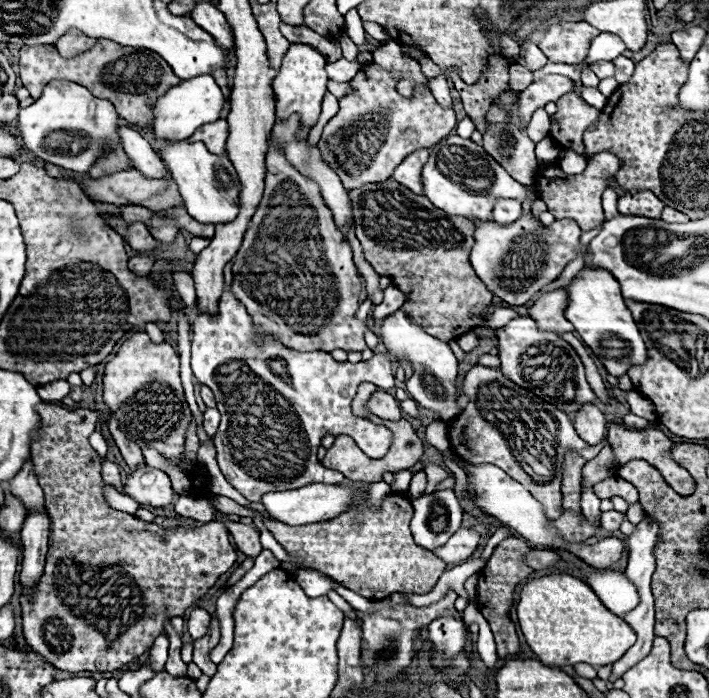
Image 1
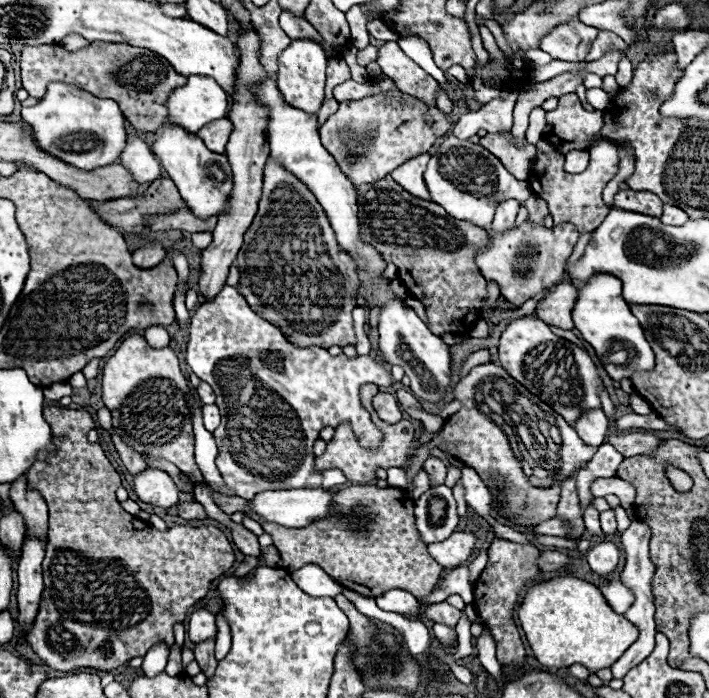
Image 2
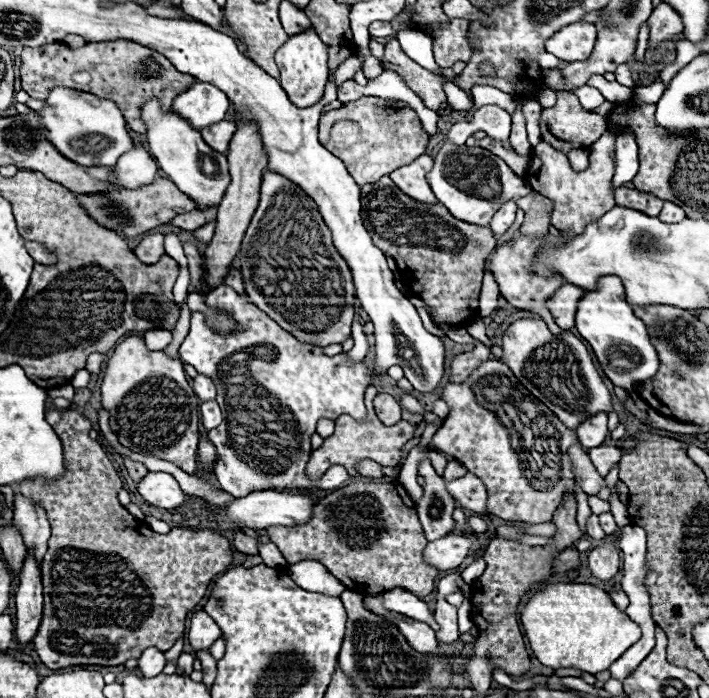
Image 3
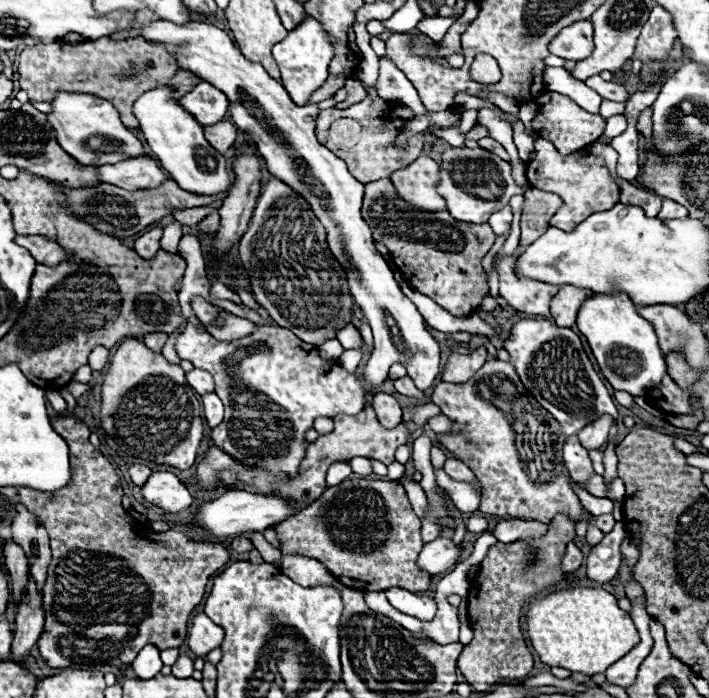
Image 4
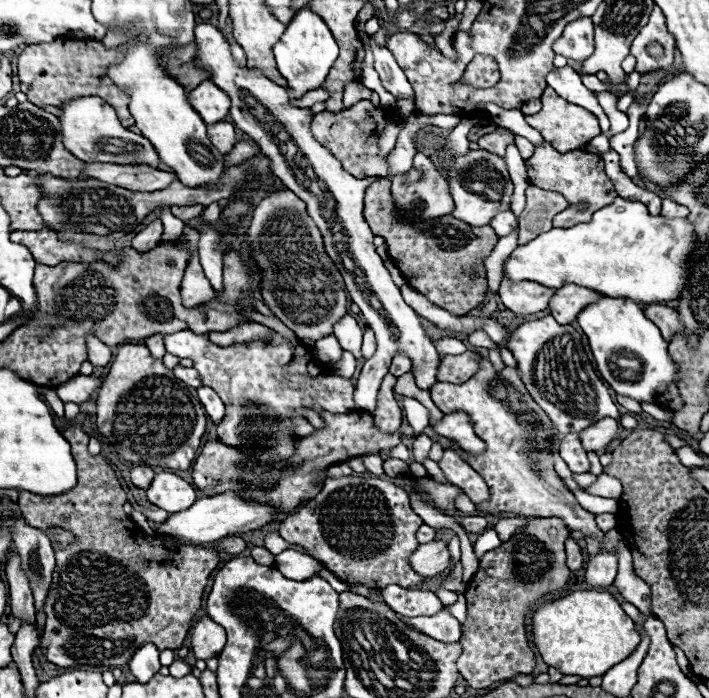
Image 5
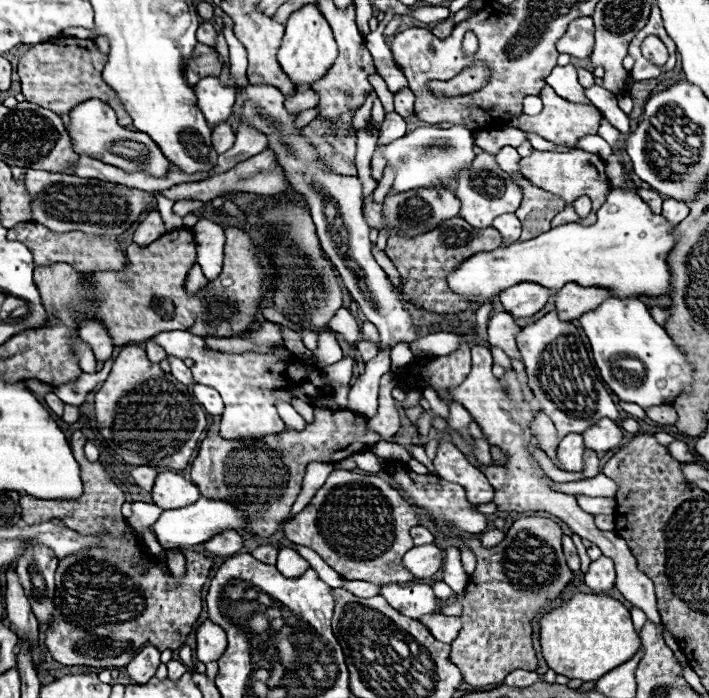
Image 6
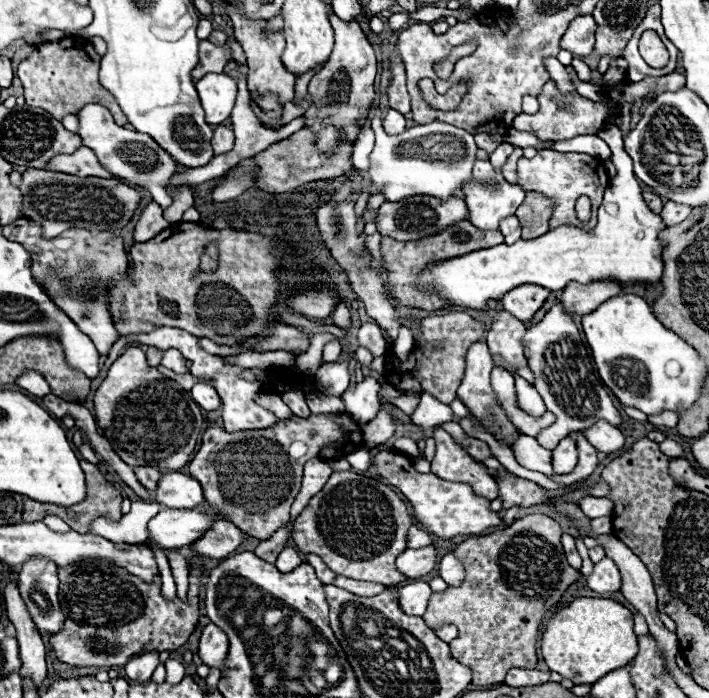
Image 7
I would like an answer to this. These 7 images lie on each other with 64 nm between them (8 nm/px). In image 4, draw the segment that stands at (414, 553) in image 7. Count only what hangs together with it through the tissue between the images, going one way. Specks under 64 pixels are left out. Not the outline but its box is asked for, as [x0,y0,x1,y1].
[416,538,462,574]

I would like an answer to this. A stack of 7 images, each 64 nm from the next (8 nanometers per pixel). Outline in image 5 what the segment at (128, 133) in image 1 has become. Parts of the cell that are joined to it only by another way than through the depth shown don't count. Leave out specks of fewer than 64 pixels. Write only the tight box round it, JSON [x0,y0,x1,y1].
[84,162,176,192]

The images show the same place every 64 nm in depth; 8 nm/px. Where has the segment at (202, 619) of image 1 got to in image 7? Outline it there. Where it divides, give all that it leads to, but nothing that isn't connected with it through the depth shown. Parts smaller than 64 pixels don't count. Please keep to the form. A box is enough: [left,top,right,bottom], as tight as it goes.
[198,624,228,672]

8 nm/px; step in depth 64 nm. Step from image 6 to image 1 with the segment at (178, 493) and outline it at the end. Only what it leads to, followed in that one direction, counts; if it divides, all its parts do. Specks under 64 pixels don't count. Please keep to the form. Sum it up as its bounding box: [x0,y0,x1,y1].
[124,466,176,508]

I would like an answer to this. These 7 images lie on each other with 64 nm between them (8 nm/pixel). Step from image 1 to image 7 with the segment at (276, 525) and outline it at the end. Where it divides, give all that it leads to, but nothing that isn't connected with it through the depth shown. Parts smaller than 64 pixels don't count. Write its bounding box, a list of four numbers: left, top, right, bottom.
[292,472,412,586]

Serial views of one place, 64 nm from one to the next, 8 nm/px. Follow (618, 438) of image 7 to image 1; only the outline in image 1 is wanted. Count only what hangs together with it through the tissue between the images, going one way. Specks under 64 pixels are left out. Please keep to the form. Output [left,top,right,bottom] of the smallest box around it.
[574,406,608,446]

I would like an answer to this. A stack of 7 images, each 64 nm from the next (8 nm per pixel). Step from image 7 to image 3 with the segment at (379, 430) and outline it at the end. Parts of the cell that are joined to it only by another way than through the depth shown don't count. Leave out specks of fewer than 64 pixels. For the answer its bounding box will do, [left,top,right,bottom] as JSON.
[374,394,400,426]

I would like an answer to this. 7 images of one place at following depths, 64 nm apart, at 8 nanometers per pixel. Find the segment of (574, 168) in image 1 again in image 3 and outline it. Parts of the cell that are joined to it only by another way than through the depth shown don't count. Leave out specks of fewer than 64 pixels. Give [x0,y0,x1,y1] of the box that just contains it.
[568,148,588,170]

